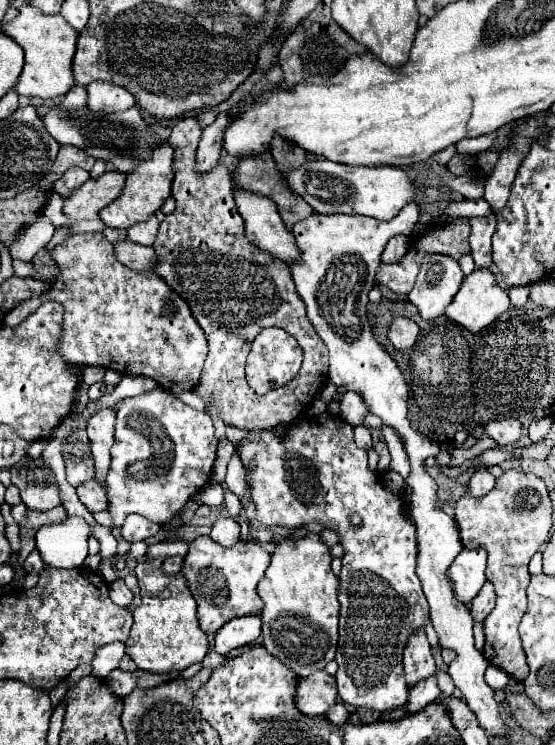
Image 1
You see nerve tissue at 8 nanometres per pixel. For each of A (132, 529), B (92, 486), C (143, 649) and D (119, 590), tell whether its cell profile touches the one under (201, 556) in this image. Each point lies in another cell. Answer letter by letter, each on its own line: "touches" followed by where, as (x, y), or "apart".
A: apart
B: apart
C: touches (195, 603)
D: apart

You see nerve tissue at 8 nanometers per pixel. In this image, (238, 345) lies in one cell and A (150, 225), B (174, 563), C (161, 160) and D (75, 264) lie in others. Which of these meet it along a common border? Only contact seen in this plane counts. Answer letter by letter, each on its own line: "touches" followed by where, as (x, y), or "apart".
A: touches (157, 234)
B: apart
C: touches (173, 165)
D: touches (194, 320)

